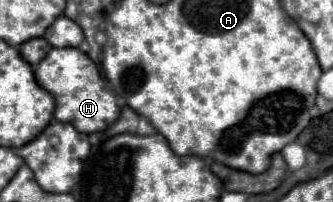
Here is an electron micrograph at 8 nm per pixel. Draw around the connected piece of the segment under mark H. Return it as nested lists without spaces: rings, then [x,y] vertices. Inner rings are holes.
[[[76,47],[52,49],[36,67],[38,83],[56,97],[56,113],[54,117],[64,123],[72,123],[80,133],[96,133],[104,131],[120,117],[120,107],[116,103],[114,93],[106,87],[104,77],[96,63]]]

